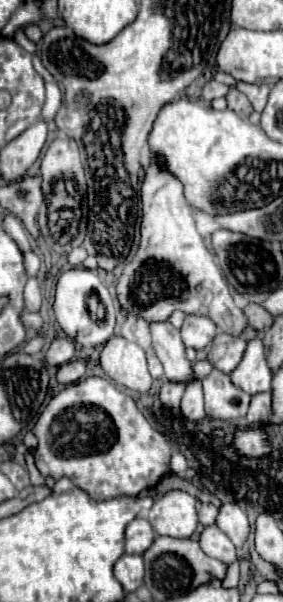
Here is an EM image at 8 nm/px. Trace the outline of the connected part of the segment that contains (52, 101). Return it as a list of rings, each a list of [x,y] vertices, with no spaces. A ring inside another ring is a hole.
[[[46,83],[46,103],[44,103],[42,115],[40,115],[42,121],[48,123],[48,121],[54,119],[58,107],[60,107],[60,97],[62,97],[62,93],[60,93],[58,85],[56,83]]]

